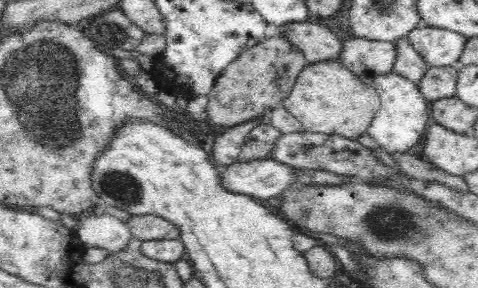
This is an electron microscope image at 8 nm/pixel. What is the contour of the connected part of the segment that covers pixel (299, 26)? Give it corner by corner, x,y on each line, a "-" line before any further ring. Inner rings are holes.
303,21
281,26
284,37
302,51
307,63
340,59
344,41
328,26

